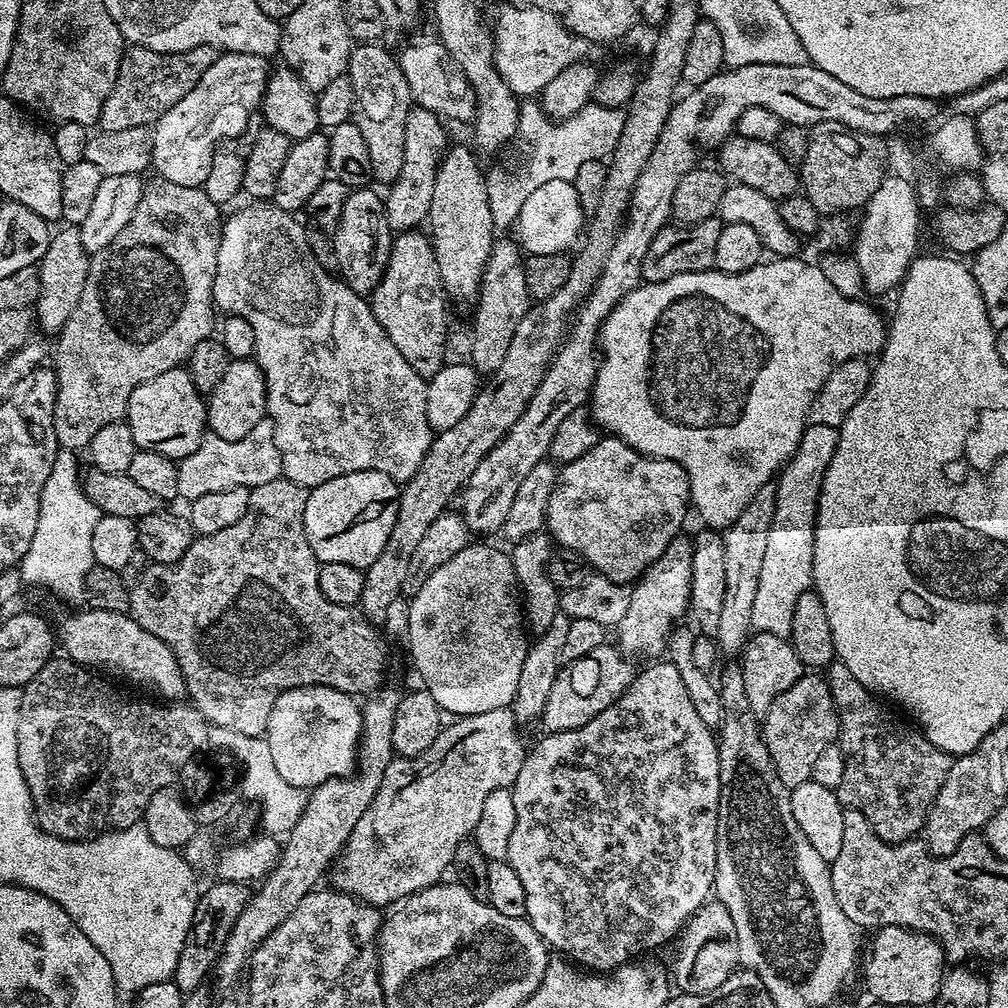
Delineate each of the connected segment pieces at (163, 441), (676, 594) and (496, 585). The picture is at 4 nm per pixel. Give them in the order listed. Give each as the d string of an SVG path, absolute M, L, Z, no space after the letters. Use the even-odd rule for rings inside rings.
M187 367L166 370L166 374L142 382L142 386L130 394L126 423L139 450L154 450L154 454L166 454L166 458L179 462L198 450L206 435L207 422L208 405L194 382L190 382Z
M677 536L670 542L670 545L663 551L663 554L647 568L647 570L640 576L640 579L635 581L631 587L631 602L629 609L626 610L624 616L617 624L616 633L618 633L617 647L624 655L630 658L637 658L636 656L652 656L648 658L656 658L667 649L669 634L672 629L677 627L677 624L682 616L686 616L689 611L688 602L690 600L691 592L691 578L692 578L692 560L693 550L692 543L689 537Z
M472 542L454 554L450 562L438 566L438 570L422 582L422 590L407 601L408 652L416 663L417 674L425 680L421 681L428 693L445 713L453 712L451 715L459 718L511 705L526 651L526 621L517 592L511 555L491 548L488 542Z

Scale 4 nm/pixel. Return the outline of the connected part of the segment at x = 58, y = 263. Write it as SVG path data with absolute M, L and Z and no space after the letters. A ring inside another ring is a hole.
M60 226L51 233L45 256L39 260L40 289L34 305L34 320L44 334L59 334L74 314L74 306L86 286L90 253L82 246L79 227Z

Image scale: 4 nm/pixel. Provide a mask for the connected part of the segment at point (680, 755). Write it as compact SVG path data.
M652 662L648 669L637 671L636 676L632 679L632 684L622 694L622 698L618 698L618 702L611 704L606 710L602 710L602 714L598 714L598 718L594 718L590 722L586 722L586 726L582 726L578 730L566 730L565 732L553 732L551 734L541 735L541 740L537 742L536 749L529 751L522 762L522 770L518 770L518 778L512 784L512 797L514 798L514 834L510 834L510 850L508 851L507 862L510 866L514 866L514 871L518 873L518 879L522 881L522 886L526 890L526 919L528 923L534 926L534 930L548 945L549 949L558 951L563 954L569 961L575 962L577 965L583 966L588 970L595 970L597 973L603 974L612 971L613 968L620 968L624 964L635 961L639 952L644 952L647 948L656 948L659 944L664 944L668 939L675 937L677 933L683 929L688 923L693 912L702 907L703 904L713 895L714 885L716 883L716 839L718 838L718 818L720 817L720 759L718 758L718 740L714 735L713 729L706 726L706 722L702 722L702 718L698 718L698 710L694 710L694 706L690 702L690 694L686 694L686 686L682 682L682 674L678 674L677 668L673 664L667 662Z

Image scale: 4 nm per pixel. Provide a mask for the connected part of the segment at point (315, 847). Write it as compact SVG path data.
M384 686L375 694L369 695L362 704L360 717L360 747L356 758L356 766L350 778L327 780L311 789L304 801L304 813L298 822L286 833L280 857L271 872L259 881L257 892L248 897L248 904L238 914L238 922L230 930L224 948L216 959L214 980L221 989L237 983L240 971L249 967L254 950L286 918L296 909L298 902L306 898L319 884L320 875L331 869L335 859L344 850L344 844L350 838L354 826L358 826L358 818L366 814L374 794L382 786L382 774L386 774L386 766L394 759L392 735L394 734L394 714L398 710L398 702L402 695L401 689Z

